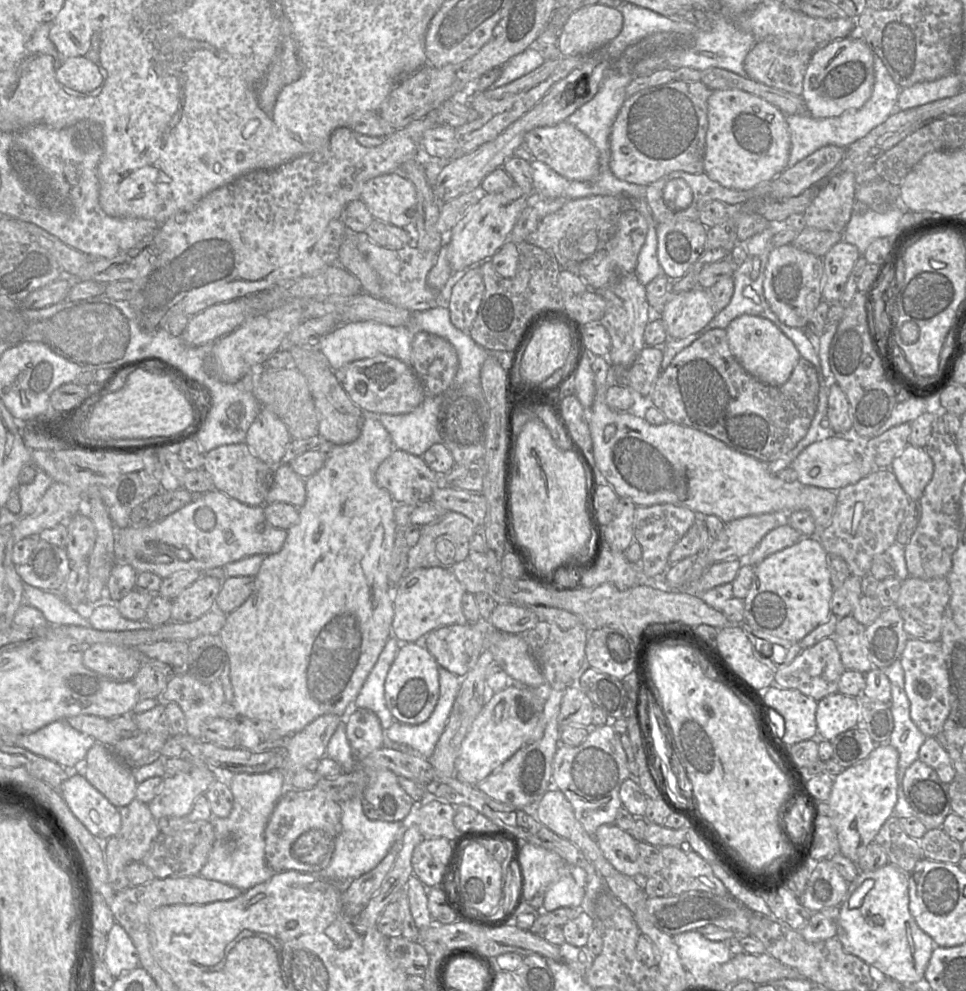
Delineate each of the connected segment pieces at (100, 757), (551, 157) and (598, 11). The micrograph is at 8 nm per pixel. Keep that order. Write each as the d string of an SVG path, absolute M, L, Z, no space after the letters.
M96 742L86 753L85 778L117 808L128 805L136 794L133 771L123 765L110 748Z
M569 121L554 126L537 127L526 133L524 143L533 154L561 176L575 181L594 181L600 171L599 151L591 139Z
M596 3L576 10L565 23L559 37L563 57L589 55L606 47L623 27L619 8Z

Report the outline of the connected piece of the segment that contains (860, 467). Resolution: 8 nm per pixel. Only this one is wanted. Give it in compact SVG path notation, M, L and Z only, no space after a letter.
M831 436L827 439L816 441L806 448L793 460L791 468L797 473L797 480L805 486L814 486L824 489L841 489L855 484L866 477L876 468L866 449L865 441L847 441Z

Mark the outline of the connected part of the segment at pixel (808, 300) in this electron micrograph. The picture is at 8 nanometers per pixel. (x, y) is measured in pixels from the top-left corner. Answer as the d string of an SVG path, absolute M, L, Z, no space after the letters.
M792 244L772 248L763 282L764 296L779 320L791 327L804 329L822 299L823 258L795 248Z

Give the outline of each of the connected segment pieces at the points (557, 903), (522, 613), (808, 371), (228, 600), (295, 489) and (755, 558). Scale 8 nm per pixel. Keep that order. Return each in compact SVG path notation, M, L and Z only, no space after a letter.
M571 874L562 876L546 891L542 911L553 911L560 907L583 908L585 887L579 885Z
M497 604L489 619L498 630L524 635L534 628L539 618L532 610L512 604Z
M726 329L709 330L680 351L658 376L651 400L667 421L702 431L740 453L770 463L805 437L817 410L819 380L813 364L801 357L783 385L771 386L750 375L730 350Z
M253 576L226 577L216 597L215 607L228 615L240 607L253 590Z
M289 463L277 465L265 497L265 504L286 502L300 508L305 499L305 479L298 475Z
M789 524L778 526L763 537L760 543L744 560L744 563L756 566L766 557L794 545L801 538L801 533Z

